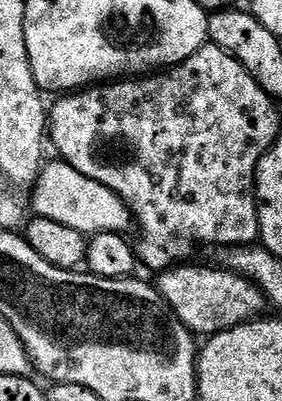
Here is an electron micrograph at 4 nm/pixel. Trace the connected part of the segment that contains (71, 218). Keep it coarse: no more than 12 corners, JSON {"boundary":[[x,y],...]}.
{"boundary":[[65,161],[30,193],[35,216],[86,237],[133,224],[116,193]]}

